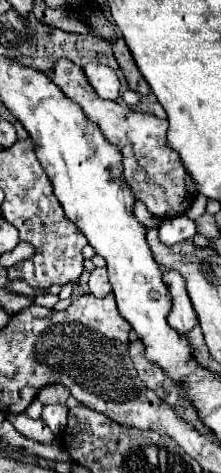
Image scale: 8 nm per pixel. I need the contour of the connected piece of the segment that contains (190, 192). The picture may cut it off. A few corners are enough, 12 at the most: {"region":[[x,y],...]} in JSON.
{"region":[[70,60],[52,80],[124,154],[124,180],[160,220],[198,190],[168,120],[102,100]]}

